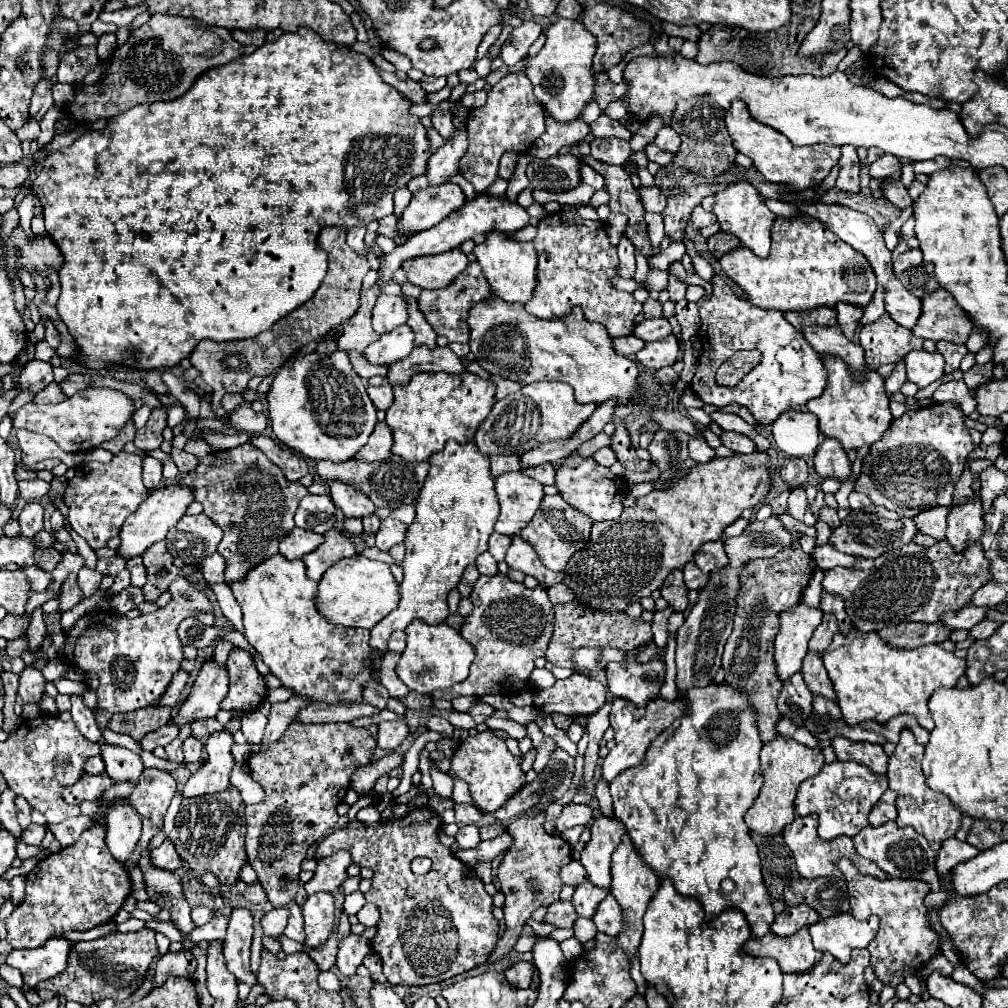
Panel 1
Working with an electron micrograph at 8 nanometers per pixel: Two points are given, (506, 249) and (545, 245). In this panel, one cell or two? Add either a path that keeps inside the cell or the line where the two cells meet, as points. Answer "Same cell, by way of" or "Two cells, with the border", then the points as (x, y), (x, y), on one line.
Two cells, with the border (525, 304), (534, 297), (537, 285), (538, 256), (532, 242)

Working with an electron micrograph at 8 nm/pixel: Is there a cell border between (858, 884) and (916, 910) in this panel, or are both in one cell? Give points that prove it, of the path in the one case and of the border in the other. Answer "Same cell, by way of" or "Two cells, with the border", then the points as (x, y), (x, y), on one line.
Same cell, by way of (885, 906), (910, 916)

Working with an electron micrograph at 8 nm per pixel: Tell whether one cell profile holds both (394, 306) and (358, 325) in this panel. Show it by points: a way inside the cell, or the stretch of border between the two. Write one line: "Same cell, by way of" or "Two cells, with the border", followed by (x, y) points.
Two cells, with the border (379, 336), (379, 333), (374, 331), (372, 325), (372, 313), (381, 293)

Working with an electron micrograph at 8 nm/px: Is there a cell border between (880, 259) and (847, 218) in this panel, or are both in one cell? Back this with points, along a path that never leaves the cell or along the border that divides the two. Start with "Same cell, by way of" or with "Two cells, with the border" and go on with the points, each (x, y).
Same cell, by way of (878, 251)

